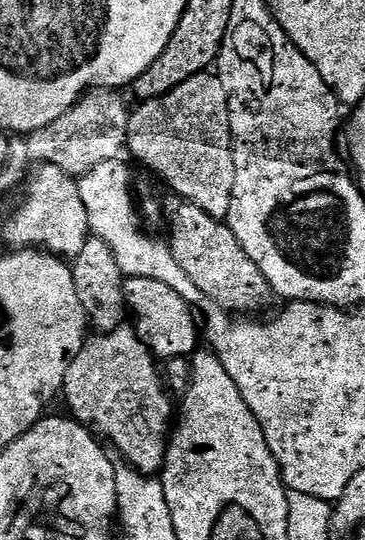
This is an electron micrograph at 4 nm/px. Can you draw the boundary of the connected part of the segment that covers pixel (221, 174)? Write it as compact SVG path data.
M206 73L191 77L191 81L183 81L171 93L167 93L158 99L147 99L140 104L141 108L134 110L129 116L129 142L127 144L128 154L133 154L145 167L150 167L155 174L159 175L177 195L182 195L182 200L195 204L203 213L207 213L212 219L225 221L229 218L231 209L231 197L235 189L235 157L233 156L233 130L231 129L231 113L229 112L229 90L223 85L221 76L216 73Z

